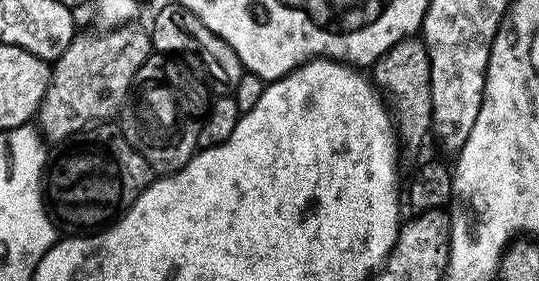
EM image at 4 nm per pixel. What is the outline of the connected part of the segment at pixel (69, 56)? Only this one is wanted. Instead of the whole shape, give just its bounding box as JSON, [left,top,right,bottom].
[37,23,153,142]

